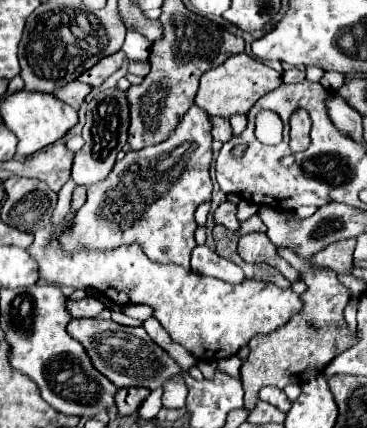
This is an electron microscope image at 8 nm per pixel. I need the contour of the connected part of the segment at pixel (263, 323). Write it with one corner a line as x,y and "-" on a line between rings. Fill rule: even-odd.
74,211
66,217
66,223
60,229
54,229
52,225
48,225
48,227
44,227
42,233
34,235
34,243
28,247
28,251
30,251
32,259
38,263
40,279
54,281
54,285
60,285
60,287
62,285
68,285
68,287
74,287
74,289
88,289
90,287
90,289
100,291
104,297
108,297
110,301
114,301
118,305
126,305
126,303
150,305
154,309
154,317
162,323
162,327
168,331
168,335
176,343
186,347
200,361
226,359
230,355
236,355
236,351
240,347
244,347
254,335
270,333
276,327
286,325
304,307
302,297
298,293
294,293
292,289
280,289
272,283
254,281
254,279
246,279
246,283
232,285
232,283
226,283
222,279
214,279
214,277
198,275
194,271
186,271
178,265
160,265
160,263
146,259
142,249
134,247
134,245
118,247
118,249
112,249
112,251
66,253
58,247
58,235
62,233
64,227
70,225
72,217
74,217

